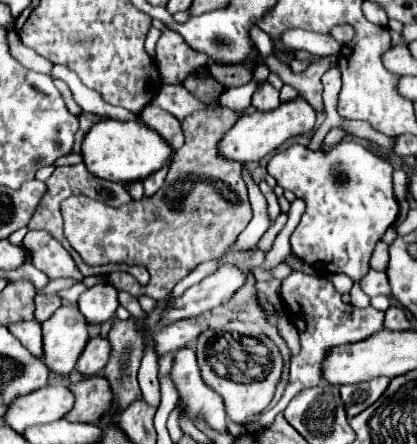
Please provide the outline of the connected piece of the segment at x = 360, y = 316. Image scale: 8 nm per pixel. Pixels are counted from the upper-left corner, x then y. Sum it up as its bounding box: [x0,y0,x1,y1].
[252,271,384,427]

